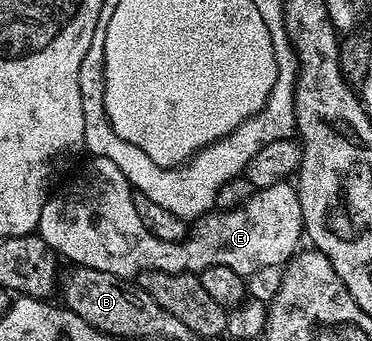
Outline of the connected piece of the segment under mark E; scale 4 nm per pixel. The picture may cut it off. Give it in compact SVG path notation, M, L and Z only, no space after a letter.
M93 156L92 161L88 161L60 190L53 192L45 201L42 207L42 215L40 216L40 223L38 226L38 235L44 240L47 245L53 249L61 258L64 257L73 266L85 265L86 267L94 267L98 271L106 271L112 273L116 277L125 279L135 278L137 275L151 271L154 273L195 273L200 274L203 269L208 265L221 265L222 267L230 267L230 271L234 271L239 277L248 279L251 278L251 273L260 273L263 269L272 269L283 266L289 259L295 257L298 250L301 248L300 237L302 241L302 234L304 233L304 220L302 219L302 207L300 206L300 197L296 194L295 184L289 183L287 180L275 181L270 187L265 189L257 189L253 192L252 198L244 205L237 206L236 209L225 209L223 211L209 211L199 218L191 226L190 232L187 237L182 241L167 241L166 239L158 239L158 235L150 235L150 231L146 231L146 227L142 227L142 219L138 219L138 211L134 207L134 199L132 194L133 187L126 179L126 175L122 175L122 171L118 171L118 166L110 163L110 159L105 157Z

